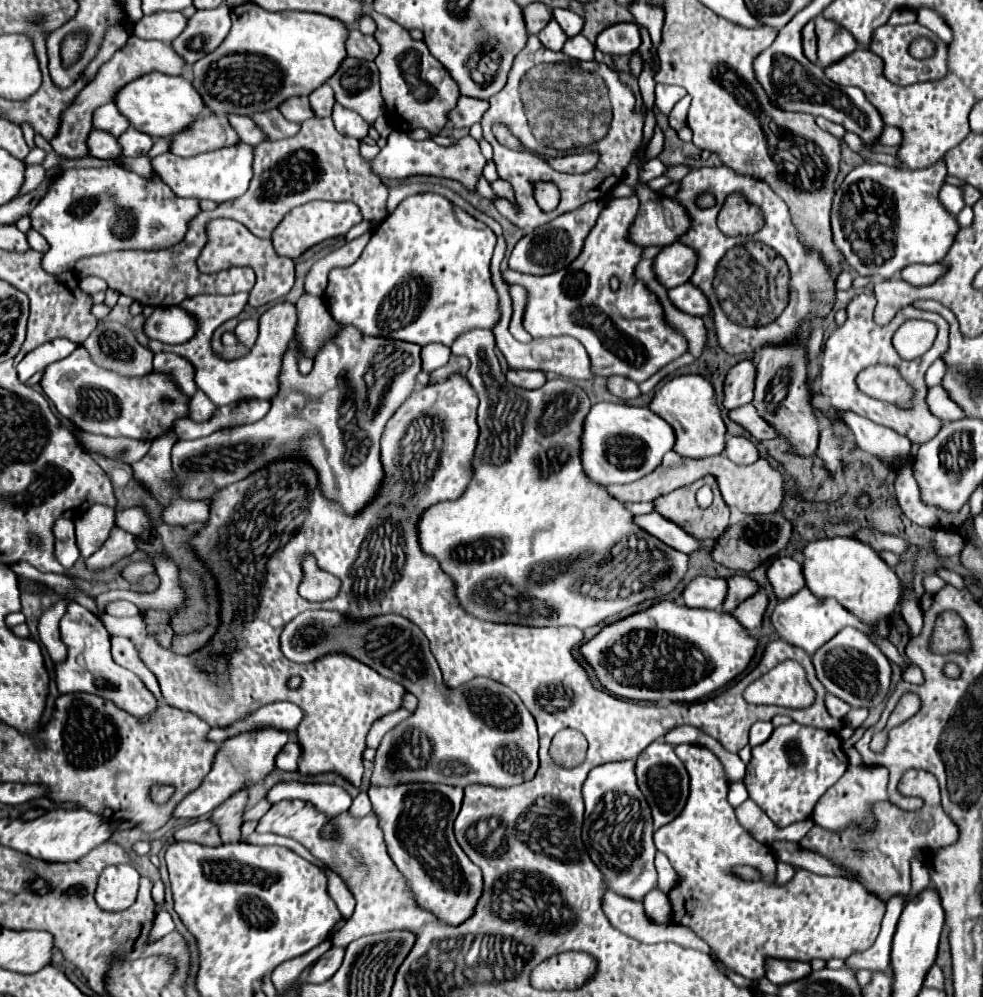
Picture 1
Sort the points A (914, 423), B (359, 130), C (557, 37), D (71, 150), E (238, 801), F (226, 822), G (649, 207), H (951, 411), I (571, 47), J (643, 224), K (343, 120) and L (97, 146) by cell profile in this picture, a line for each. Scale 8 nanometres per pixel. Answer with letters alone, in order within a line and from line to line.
A
B K
C
D
E F
G J
H
I
L

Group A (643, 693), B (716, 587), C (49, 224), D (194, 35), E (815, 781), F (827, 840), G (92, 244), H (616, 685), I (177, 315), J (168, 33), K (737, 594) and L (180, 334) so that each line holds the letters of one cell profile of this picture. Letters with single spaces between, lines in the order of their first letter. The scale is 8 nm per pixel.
A H
B
C G
D
E
F
I L
J
K

